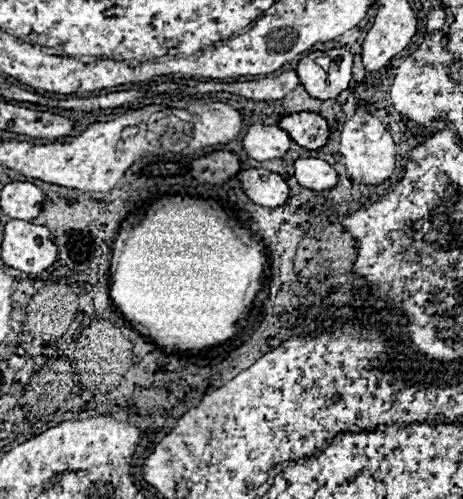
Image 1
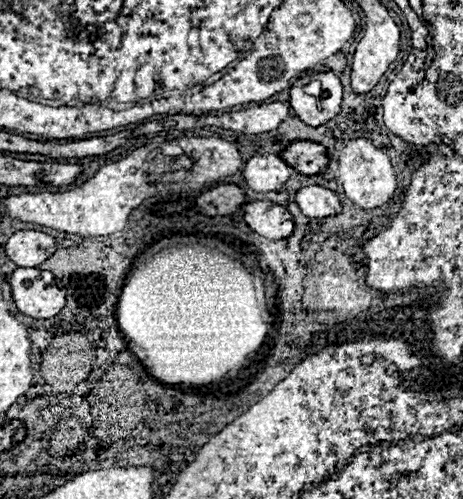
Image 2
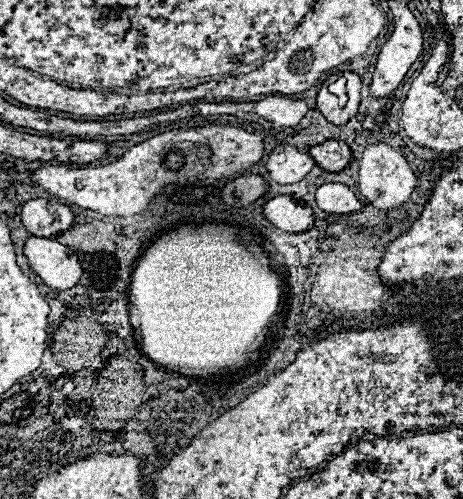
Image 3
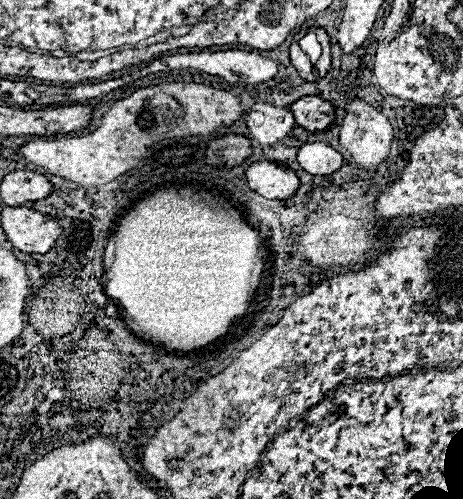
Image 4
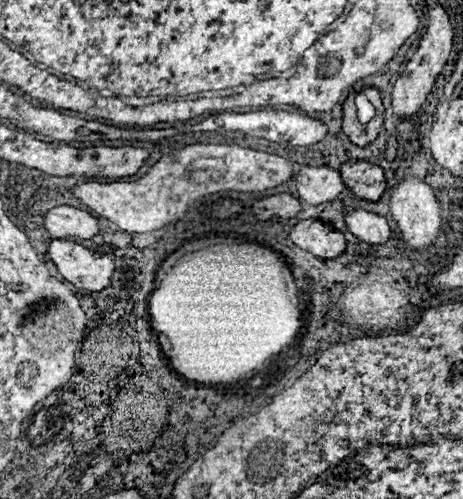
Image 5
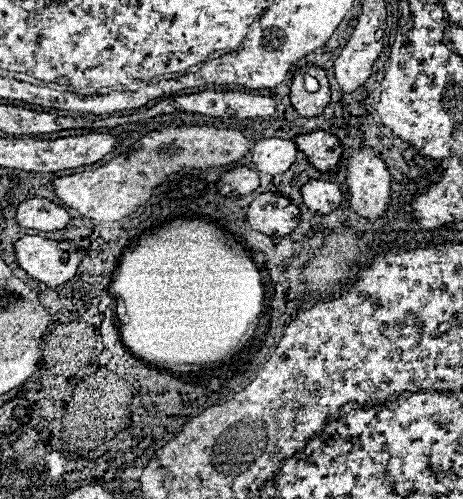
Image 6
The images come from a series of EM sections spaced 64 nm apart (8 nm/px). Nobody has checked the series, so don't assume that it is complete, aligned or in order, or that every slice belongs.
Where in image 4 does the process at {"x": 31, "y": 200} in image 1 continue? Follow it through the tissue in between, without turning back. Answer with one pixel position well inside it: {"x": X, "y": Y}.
{"x": 17, "y": 188}

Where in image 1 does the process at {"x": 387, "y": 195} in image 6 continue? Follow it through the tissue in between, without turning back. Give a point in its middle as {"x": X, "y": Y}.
{"x": 367, "y": 147}

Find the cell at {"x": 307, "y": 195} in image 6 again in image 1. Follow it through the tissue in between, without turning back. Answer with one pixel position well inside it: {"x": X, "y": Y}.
{"x": 316, "y": 175}

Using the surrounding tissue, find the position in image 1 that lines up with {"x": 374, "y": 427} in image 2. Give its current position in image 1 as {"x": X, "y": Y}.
{"x": 355, "y": 407}

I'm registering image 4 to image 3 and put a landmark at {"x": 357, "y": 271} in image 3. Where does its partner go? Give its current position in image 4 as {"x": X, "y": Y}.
{"x": 342, "y": 223}

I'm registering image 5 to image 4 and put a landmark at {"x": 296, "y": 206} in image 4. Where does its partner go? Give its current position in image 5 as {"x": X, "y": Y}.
{"x": 338, "y": 262}

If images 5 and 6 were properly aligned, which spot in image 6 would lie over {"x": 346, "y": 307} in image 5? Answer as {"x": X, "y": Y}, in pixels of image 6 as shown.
{"x": 302, "y": 279}

